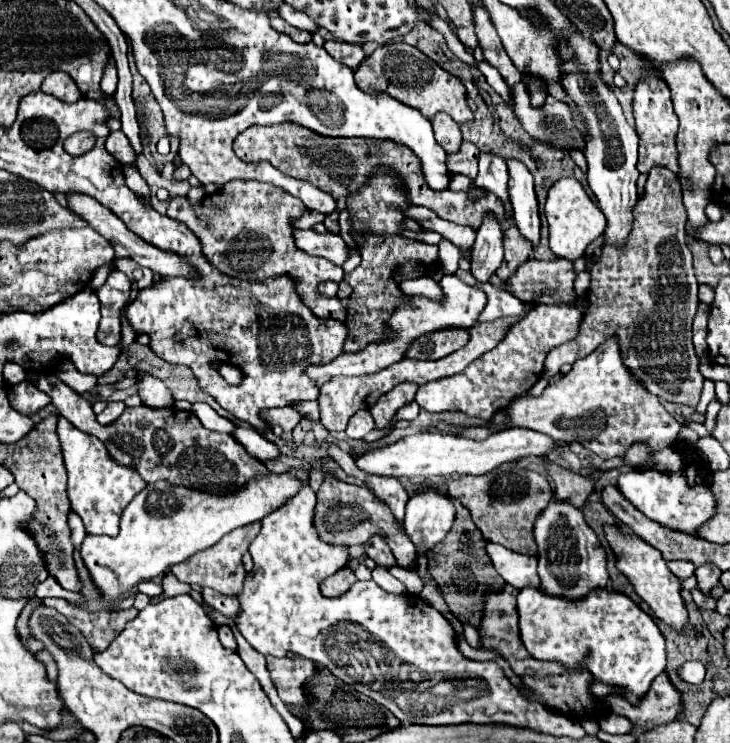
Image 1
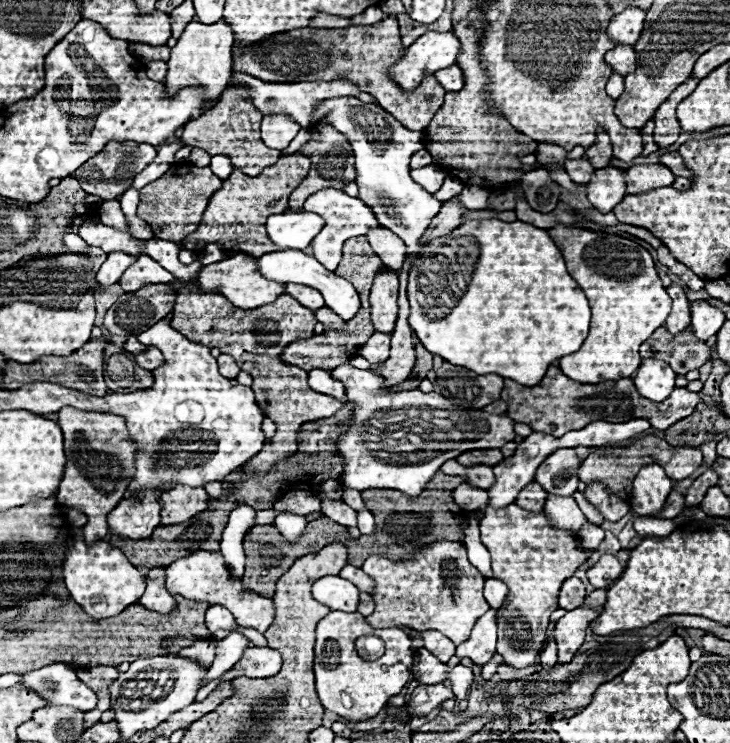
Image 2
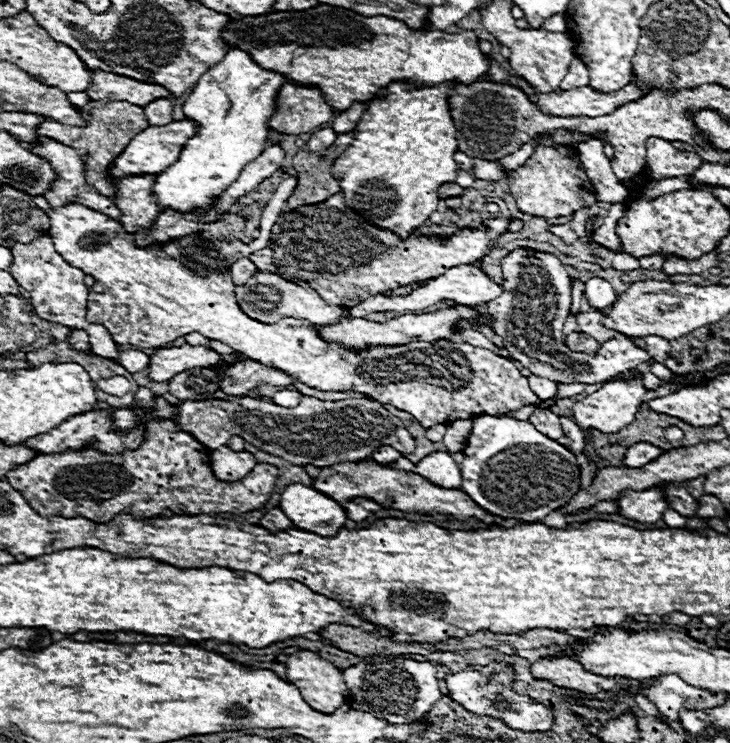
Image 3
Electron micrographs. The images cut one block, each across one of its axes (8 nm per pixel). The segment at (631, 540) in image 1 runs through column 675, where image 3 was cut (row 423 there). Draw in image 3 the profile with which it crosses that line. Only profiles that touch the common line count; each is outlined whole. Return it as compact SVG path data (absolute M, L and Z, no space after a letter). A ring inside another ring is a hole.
M622 380L608 382L598 392L588 394L580 402L574 402L574 406L572 406L572 420L584 432L586 430L598 430L602 434L614 434L614 432L622 430L622 426L628 426L634 420L640 404L642 404L640 398L642 398L644 392L646 392L646 388L640 382L634 382L634 384L628 384L628 382L622 382Z

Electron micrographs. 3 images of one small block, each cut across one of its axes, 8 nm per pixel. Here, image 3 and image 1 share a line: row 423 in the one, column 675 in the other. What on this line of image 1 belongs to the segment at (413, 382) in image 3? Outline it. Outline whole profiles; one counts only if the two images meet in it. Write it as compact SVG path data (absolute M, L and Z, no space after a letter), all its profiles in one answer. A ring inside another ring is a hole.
M608 338L590 356L576 360L572 370L548 384L538 398L524 394L516 398L506 412L510 416L508 426L530 428L556 440L580 442L602 460L624 456L632 444L646 444L652 452L664 448L678 450L686 466L700 464L700 458L692 448L678 448L678 434L684 424L668 414L660 398L652 396L644 384L628 372L628 366L622 364L616 338Z

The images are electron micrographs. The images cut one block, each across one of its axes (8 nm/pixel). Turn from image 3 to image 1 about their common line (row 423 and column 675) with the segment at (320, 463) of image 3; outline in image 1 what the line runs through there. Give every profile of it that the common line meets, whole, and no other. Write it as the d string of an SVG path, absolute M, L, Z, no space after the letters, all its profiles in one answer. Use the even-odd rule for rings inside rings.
M654 166L648 174L644 194L634 208L634 224L628 236L628 244L624 248L602 246L602 256L596 262L588 256L586 268L592 274L592 282L588 288L590 308L580 322L580 332L572 342L560 344L548 352L543 374L529 390L530 395L539 396L548 385L550 376L556 376L562 364L574 364L578 358L586 358L606 338L616 336L620 340L624 364L634 372L636 378L644 382L644 386L652 394L656 394L660 400L676 404L698 404L704 382L704 376L698 370L698 356L692 344L692 320L698 306L698 282L692 270L692 254L686 244L684 224L686 210L682 204L682 190L676 174L672 174L664 166Z

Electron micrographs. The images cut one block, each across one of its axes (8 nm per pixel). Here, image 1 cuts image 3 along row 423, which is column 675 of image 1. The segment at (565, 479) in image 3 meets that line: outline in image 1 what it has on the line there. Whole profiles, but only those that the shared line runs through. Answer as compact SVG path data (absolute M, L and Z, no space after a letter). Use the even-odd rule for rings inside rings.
M650 468L628 470L618 478L618 490L650 520L686 534L696 534L696 528L714 514L712 492L704 484L696 488L688 488L684 472L664 474Z

